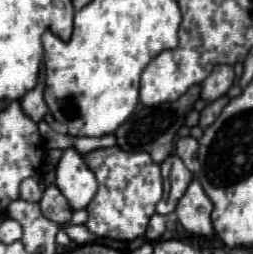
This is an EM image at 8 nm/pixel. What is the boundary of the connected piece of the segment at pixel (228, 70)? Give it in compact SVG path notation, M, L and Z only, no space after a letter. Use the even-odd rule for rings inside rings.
M218 64L218 66L212 68L210 76L200 84L200 88L202 88L200 98L204 102L212 102L218 96L224 96L228 92L228 88L232 86L232 82L234 82L234 70L232 70L232 66Z

